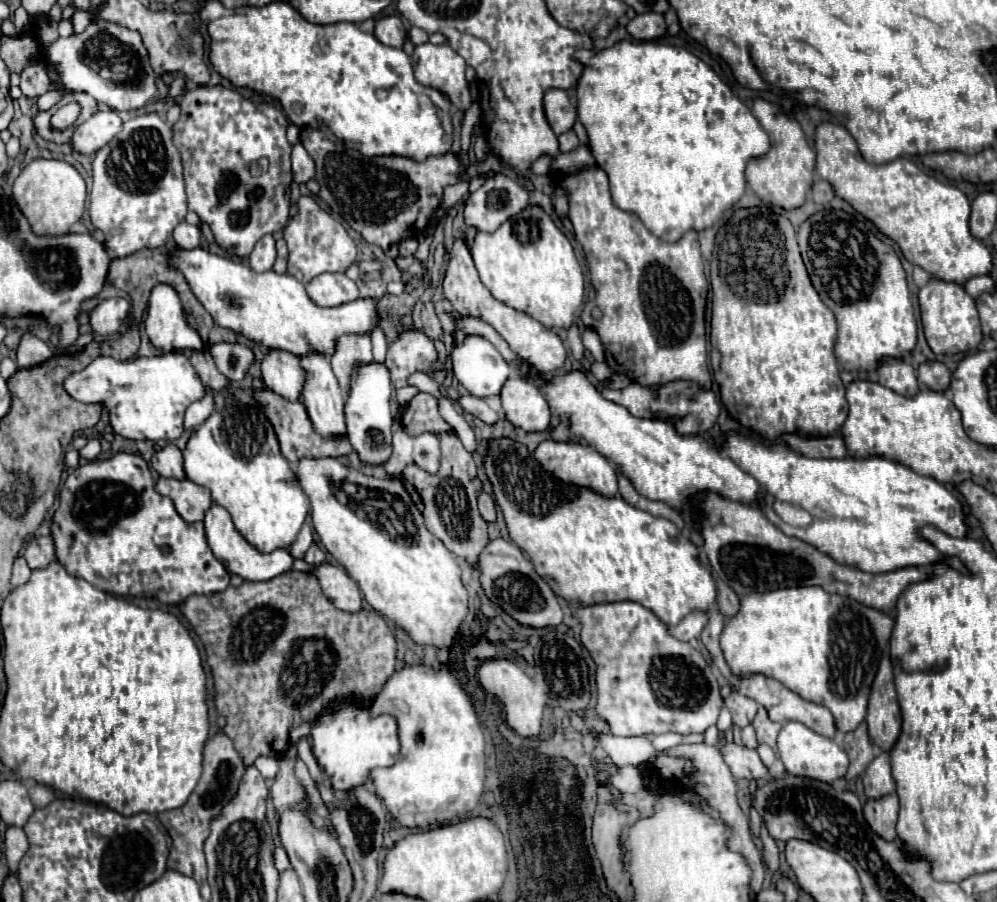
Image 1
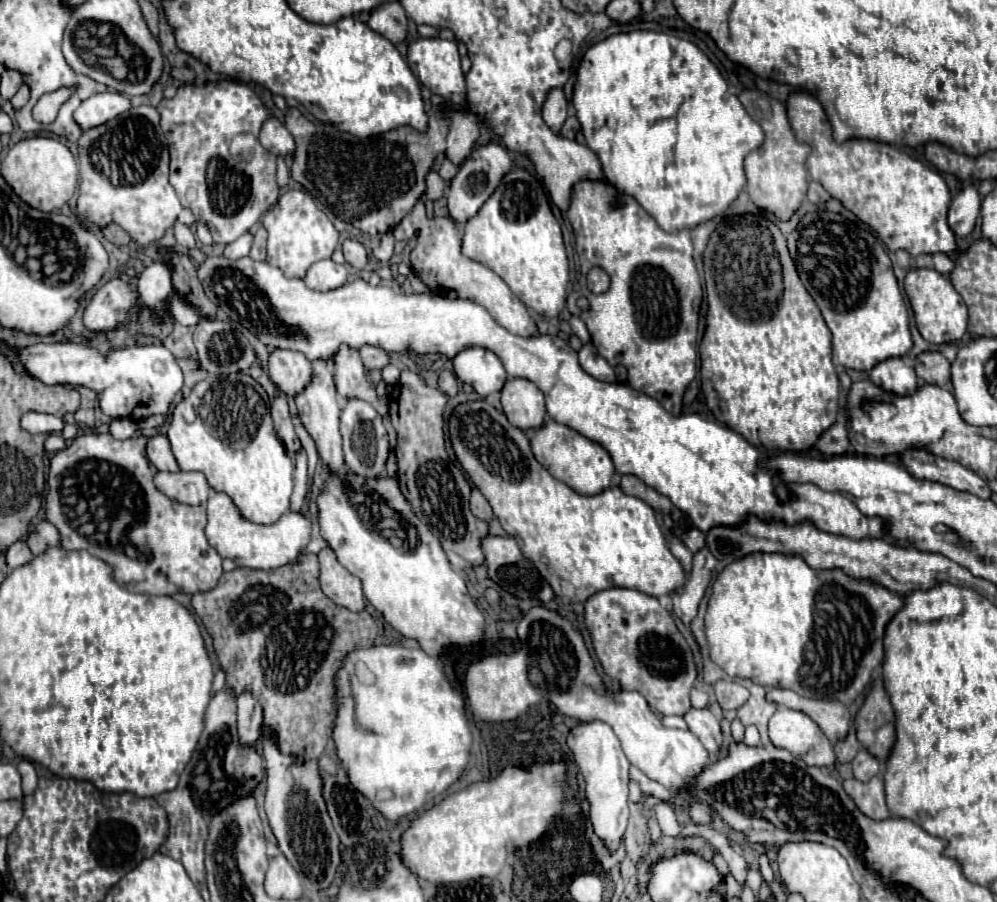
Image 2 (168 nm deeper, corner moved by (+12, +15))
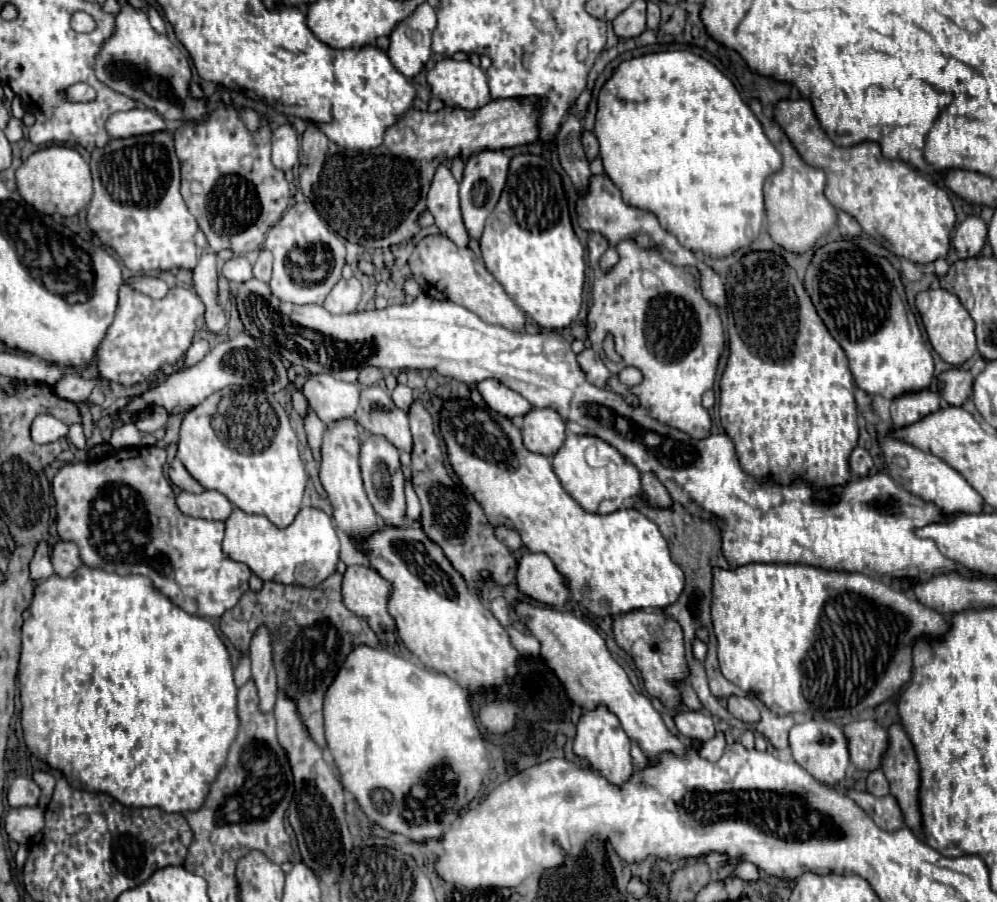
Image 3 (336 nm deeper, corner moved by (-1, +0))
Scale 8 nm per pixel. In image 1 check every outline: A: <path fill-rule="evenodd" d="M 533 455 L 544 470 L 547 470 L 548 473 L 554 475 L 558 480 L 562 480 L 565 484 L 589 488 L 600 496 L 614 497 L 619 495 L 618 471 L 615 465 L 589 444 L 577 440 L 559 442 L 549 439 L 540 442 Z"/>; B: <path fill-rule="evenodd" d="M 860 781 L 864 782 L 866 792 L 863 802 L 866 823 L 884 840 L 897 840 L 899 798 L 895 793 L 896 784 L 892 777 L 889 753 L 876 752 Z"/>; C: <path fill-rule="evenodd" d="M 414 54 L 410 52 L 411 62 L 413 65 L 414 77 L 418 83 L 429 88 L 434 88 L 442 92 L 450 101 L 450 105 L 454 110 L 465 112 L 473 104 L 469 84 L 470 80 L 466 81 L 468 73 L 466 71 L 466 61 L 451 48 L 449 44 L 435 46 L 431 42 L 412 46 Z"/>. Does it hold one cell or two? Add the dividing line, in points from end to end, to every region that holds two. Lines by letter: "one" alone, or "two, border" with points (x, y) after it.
A: one
B: two, border (894, 793), (880, 797), (866, 799)
C: one

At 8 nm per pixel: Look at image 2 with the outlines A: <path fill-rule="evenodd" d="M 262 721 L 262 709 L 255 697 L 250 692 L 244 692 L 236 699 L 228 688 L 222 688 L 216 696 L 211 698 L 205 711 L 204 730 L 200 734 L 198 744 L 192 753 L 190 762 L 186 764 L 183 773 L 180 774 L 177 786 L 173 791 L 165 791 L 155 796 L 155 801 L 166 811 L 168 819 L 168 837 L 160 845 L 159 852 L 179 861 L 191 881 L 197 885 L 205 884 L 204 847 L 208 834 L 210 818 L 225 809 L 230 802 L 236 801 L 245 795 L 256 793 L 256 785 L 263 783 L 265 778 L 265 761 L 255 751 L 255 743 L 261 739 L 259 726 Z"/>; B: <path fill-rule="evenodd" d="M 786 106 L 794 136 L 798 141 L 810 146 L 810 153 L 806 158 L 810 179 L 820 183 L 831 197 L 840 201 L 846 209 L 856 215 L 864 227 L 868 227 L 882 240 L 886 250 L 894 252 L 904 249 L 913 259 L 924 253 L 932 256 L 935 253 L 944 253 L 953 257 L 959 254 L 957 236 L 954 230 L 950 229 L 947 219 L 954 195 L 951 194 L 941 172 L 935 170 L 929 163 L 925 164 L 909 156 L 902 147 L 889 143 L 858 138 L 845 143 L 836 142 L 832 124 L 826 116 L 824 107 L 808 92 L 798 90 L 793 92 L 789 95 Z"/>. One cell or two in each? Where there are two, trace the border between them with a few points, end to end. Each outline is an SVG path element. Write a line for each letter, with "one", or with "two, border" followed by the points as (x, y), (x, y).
A: two, border (236, 699), (238, 743), (243, 747), (254, 746)
B: one

